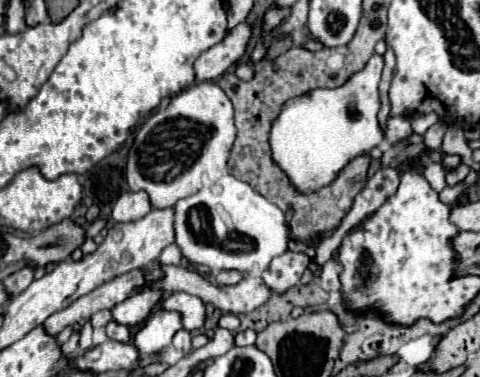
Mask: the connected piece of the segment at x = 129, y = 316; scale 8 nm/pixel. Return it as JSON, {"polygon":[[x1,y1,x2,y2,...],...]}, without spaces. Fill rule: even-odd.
{"polygon":[[144,285,142,291,138,291,136,295,128,297,122,303,118,303,116,307,112,307,112,319,120,325,134,327,134,325,142,323,144,319,148,319,152,309,160,303,162,295,164,295,162,289,152,289,150,285]]}

